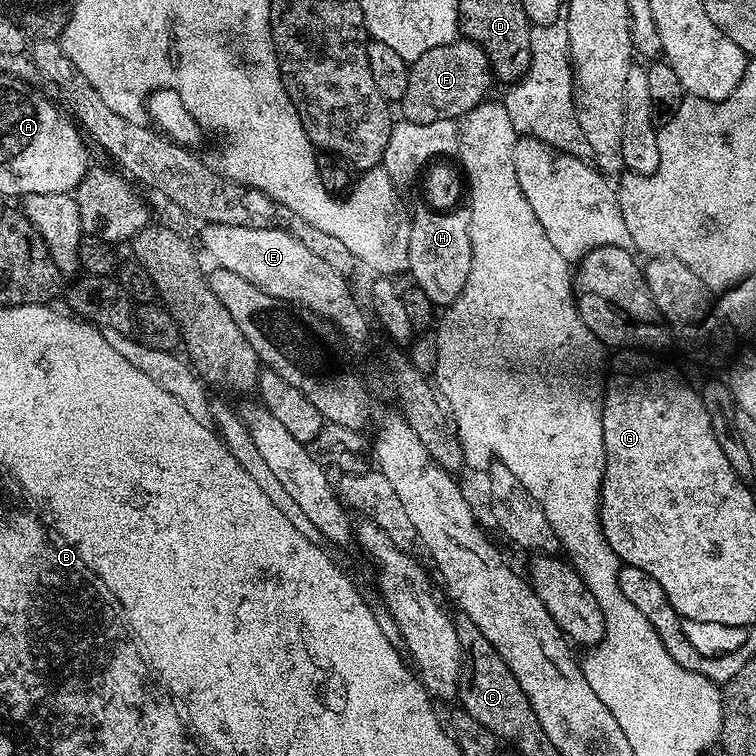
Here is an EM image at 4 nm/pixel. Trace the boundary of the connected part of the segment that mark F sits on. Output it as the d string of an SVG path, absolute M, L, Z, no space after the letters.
M457 38L434 50L426 50L422 58L411 61L408 70L406 92L398 101L398 112L410 123L459 121L459 116L467 114L484 100L484 95L494 85L492 67L486 54L473 40Z

